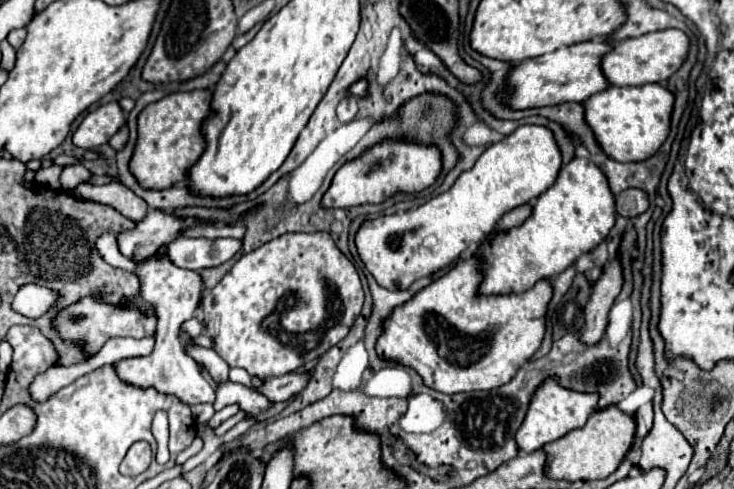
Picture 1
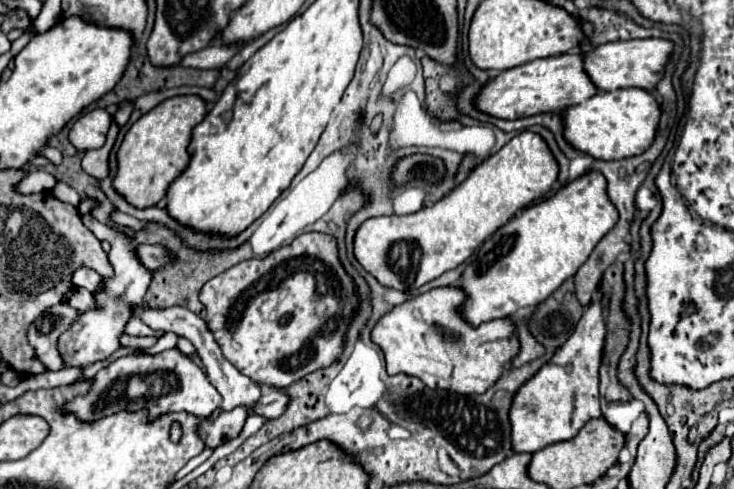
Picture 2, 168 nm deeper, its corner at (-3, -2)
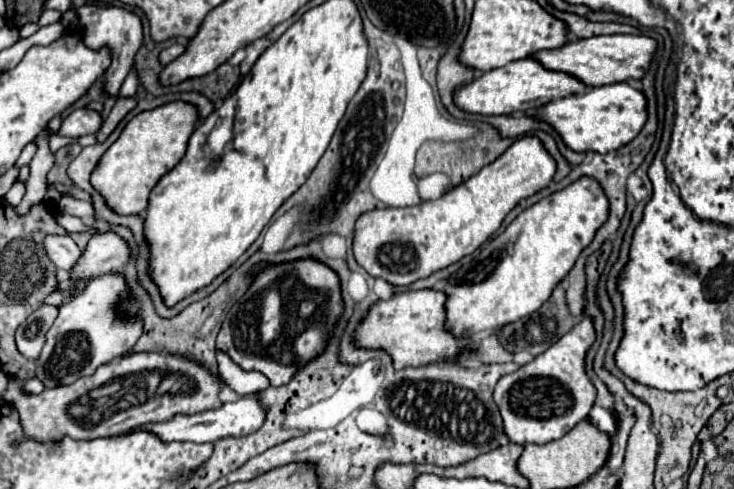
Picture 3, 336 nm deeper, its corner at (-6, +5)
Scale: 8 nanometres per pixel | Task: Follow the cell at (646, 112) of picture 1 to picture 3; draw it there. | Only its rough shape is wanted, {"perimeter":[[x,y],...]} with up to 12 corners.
{"perimeter":[[590,87],[538,111],[572,151],[618,151],[648,121],[642,91]]}

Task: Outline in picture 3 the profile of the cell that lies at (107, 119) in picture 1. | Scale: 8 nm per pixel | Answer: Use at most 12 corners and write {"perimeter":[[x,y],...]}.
{"perimeter":[[92,109],[72,111],[60,127],[60,135],[96,135],[102,117]]}

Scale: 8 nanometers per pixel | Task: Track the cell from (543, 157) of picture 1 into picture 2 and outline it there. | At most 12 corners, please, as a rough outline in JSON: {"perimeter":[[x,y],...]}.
{"perimeter":[[521,132],[451,194],[365,220],[355,258],[407,292],[463,264],[559,166]]}

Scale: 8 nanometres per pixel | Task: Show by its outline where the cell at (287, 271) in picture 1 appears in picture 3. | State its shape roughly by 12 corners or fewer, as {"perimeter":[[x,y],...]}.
{"perimeter":[[314,257],[256,263],[216,347],[270,385],[324,353],[342,317]]}

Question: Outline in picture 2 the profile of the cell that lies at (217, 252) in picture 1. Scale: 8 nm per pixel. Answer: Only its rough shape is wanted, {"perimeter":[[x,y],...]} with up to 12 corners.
{"perimeter":[[135,244],[135,254],[147,270],[169,262],[167,250]]}

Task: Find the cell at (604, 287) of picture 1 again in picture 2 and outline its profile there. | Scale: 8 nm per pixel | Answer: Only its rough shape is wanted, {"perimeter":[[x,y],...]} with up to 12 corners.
{"perimeter":[[601,302],[513,396],[515,452],[601,416]]}

